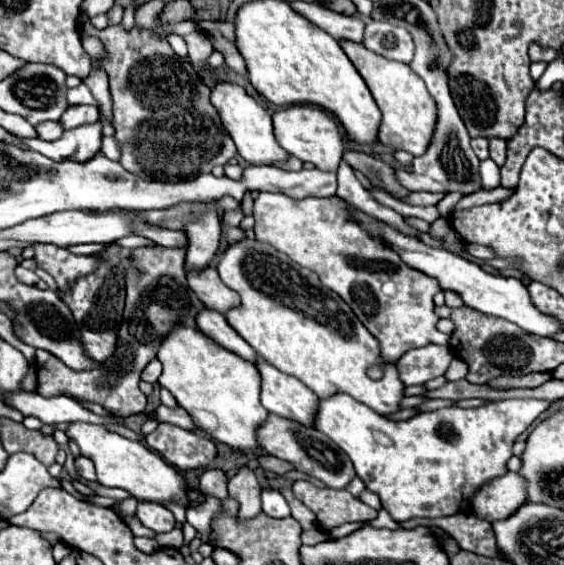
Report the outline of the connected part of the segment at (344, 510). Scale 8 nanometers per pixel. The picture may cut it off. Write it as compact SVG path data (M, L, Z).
M297 480L293 482L293 494L317 516L317 526L323 532L345 522L367 522L377 518L377 510L369 508L347 490L321 488L309 480Z

